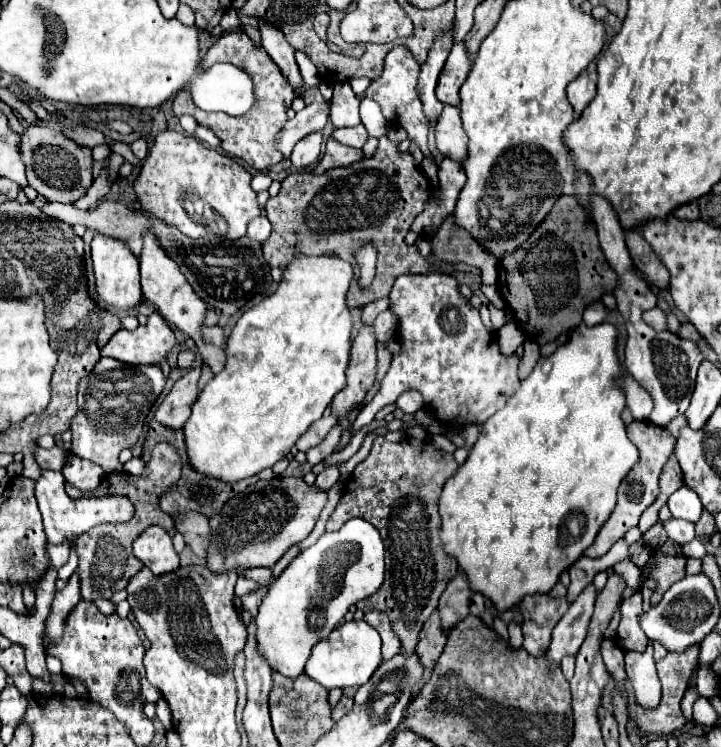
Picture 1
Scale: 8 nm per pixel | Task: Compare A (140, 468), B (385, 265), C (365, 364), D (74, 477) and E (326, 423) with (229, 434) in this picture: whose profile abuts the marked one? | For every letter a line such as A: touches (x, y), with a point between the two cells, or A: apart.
A: apart
B: touches (316, 254)
C: touches (345, 373)
D: apart
E: touches (309, 427)

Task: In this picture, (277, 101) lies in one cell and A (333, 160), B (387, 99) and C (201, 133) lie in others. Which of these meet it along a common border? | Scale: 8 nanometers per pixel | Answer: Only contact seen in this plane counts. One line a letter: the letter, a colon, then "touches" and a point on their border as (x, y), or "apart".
A: apart
B: apart
C: touches (214, 134)

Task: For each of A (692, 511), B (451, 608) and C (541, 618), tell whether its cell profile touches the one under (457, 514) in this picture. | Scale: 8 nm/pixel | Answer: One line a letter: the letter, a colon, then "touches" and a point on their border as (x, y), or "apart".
A: apart
B: touches (467, 579)
C: touches (532, 594)

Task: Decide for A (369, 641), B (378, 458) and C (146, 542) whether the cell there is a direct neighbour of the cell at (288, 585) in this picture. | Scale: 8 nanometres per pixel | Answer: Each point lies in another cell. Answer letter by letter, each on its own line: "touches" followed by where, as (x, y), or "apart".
A: touches (317, 643)
B: touches (383, 546)
C: apart

